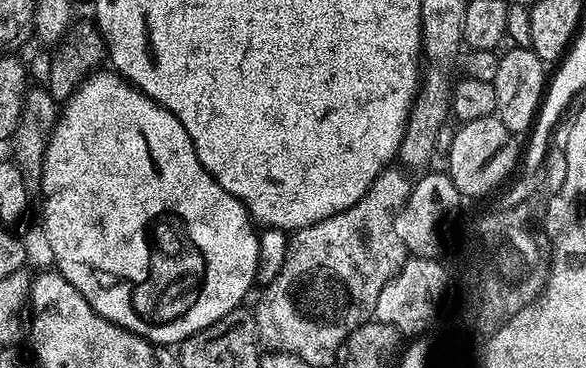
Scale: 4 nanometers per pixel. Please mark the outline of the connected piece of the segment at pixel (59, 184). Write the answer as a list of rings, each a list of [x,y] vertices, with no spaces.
[[[98,70],[81,84],[74,96],[64,101],[57,117],[57,125],[53,128],[49,140],[48,154],[44,162],[44,178],[40,195],[45,196],[45,236],[49,239],[49,248],[53,251],[56,271],[60,272],[83,298],[100,314],[120,328],[134,332],[150,340],[152,344],[177,346],[182,340],[194,336],[199,330],[219,322],[229,312],[240,309],[245,295],[252,290],[257,280],[257,263],[261,257],[261,241],[258,229],[251,219],[249,211],[241,201],[236,200],[199,162],[199,154],[195,154],[195,146],[183,130],[183,122],[171,114],[161,104],[156,104],[150,96],[134,88],[130,81],[116,71]]]

